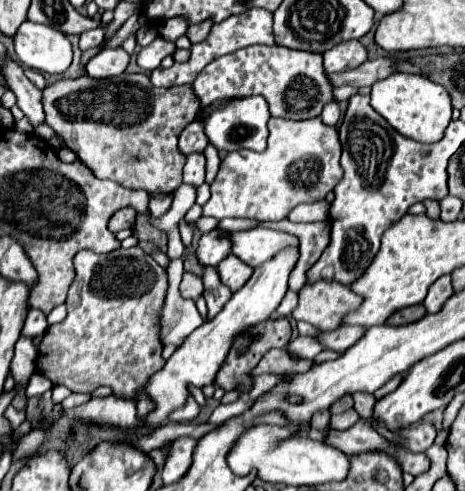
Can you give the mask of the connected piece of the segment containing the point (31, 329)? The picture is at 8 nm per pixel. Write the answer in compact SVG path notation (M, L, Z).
M30 308L30 310L28 310L28 314L26 314L26 320L24 320L22 336L36 338L36 336L38 336L38 334L42 334L46 328L48 328L46 316L44 316L40 310L36 310L36 308Z

